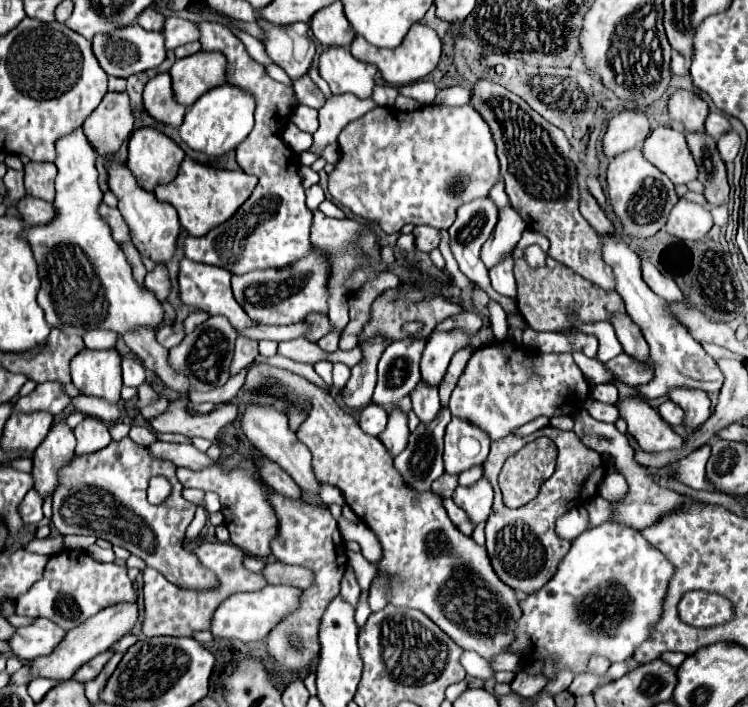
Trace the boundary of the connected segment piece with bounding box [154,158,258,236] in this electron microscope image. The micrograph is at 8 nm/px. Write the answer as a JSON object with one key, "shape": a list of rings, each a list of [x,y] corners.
{"shape":[[[184,158],[178,176],[166,184],[166,186],[158,186],[154,190],[156,198],[160,202],[168,202],[178,210],[178,218],[182,228],[188,230],[190,236],[204,236],[208,234],[212,228],[224,224],[228,218],[232,218],[236,214],[236,210],[248,200],[248,196],[252,194],[252,190],[256,188],[258,178],[256,176],[248,176],[242,170],[214,170],[210,166],[202,166],[198,162],[194,162],[192,158]]]}

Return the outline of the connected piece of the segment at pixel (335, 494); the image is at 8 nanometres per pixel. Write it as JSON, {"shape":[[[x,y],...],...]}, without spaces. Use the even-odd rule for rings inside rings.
{"shape":[[[320,484],[320,498],[325,505],[330,503],[335,503],[341,507],[345,505],[342,492],[338,488],[327,484]]]}

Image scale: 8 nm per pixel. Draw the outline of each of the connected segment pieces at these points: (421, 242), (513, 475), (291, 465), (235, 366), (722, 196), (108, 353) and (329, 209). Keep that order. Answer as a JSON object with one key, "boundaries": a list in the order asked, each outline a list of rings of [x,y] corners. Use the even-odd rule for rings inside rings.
{"boundaries":[[[[416,226],[412,234],[416,236],[416,248],[422,252],[430,252],[440,242],[440,234],[432,226]]],[[[536,438],[534,442],[526,444],[514,456],[510,456],[500,472],[500,490],[504,494],[504,504],[510,508],[520,508],[536,498],[542,482],[546,482],[556,466],[556,444],[550,438]]],[[[250,404],[244,410],[241,419],[242,432],[246,434],[246,438],[268,458],[272,458],[274,462],[278,462],[294,480],[300,488],[316,492],[318,494],[318,480],[312,474],[312,464],[310,464],[310,450],[296,438],[294,432],[290,432],[288,428],[288,418],[286,414],[278,412],[272,406],[260,406],[260,404]]],[[[238,336],[238,338],[236,338],[234,360],[232,360],[232,366],[230,366],[232,376],[234,376],[234,374],[238,374],[244,366],[248,366],[256,356],[258,356],[258,340]]],[[[686,134],[688,148],[698,164],[698,180],[704,184],[704,196],[708,206],[722,206],[728,202],[728,180],[726,168],[718,154],[714,138],[704,134]]],[[[116,348],[112,350],[80,350],[70,362],[74,386],[88,396],[106,398],[110,404],[120,400],[122,356]]],[[[324,200],[324,202],[320,204],[320,210],[322,210],[326,216],[332,216],[332,218],[344,218],[342,208],[340,208],[338,204],[334,204],[332,200]]]]}

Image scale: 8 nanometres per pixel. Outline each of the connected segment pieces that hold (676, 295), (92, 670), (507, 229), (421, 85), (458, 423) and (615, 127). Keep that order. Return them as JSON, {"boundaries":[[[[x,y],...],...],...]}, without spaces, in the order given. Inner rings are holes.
{"boundaries":[[[[642,258],[642,278],[644,282],[658,294],[662,296],[666,302],[684,302],[684,294],[680,292],[680,288],[676,286],[676,282],[672,278],[666,278],[652,262],[648,262],[646,258]]],[[[104,652],[104,654],[100,654],[100,656],[92,658],[92,662],[84,662],[84,666],[80,666],[80,670],[74,674],[74,680],[82,682],[82,684],[94,680],[94,678],[100,674],[102,666],[104,666],[108,660],[110,660],[110,652]]],[[[512,206],[500,208],[500,222],[496,224],[492,238],[488,238],[488,242],[484,242],[482,246],[482,262],[486,264],[486,268],[492,268],[496,262],[500,262],[502,256],[518,244],[524,230],[526,224]]],[[[428,80],[414,82],[414,84],[404,86],[404,88],[398,88],[398,90],[400,90],[400,94],[404,94],[404,96],[408,96],[408,98],[414,98],[414,100],[420,102],[422,106],[432,104],[434,98],[436,98],[436,92],[438,92],[438,88],[436,88],[432,82],[428,82]]],[[[452,416],[444,436],[444,464],[448,474],[460,474],[466,468],[482,464],[490,452],[490,438],[472,422]]],[[[620,112],[608,122],[608,130],[602,138],[602,150],[606,158],[614,158],[626,150],[642,146],[650,132],[646,114],[642,112]]]]}

